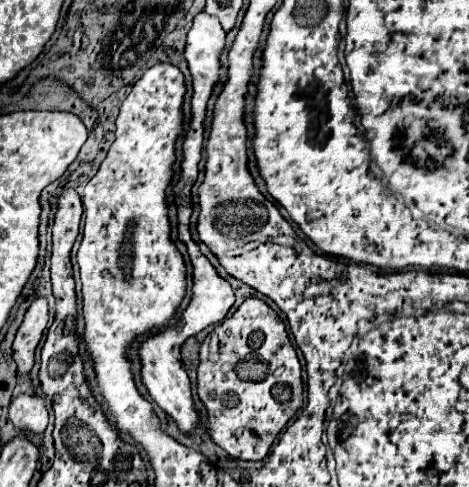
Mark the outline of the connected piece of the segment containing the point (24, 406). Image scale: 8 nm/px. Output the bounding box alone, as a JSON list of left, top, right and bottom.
[10,394,48,434]

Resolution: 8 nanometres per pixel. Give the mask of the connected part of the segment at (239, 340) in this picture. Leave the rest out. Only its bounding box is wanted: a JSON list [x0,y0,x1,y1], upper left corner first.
[196,298,302,460]

